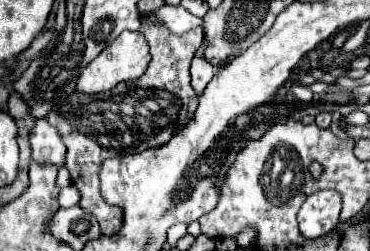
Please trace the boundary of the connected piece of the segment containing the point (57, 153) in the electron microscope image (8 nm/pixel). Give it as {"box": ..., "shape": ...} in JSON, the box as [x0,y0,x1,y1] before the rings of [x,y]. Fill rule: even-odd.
{"box":[30,119,66,167],"shape":[[[36,119],[30,131],[30,145],[32,145],[34,161],[54,163],[56,167],[64,165],[66,147],[62,143],[62,135],[46,119]]]}

